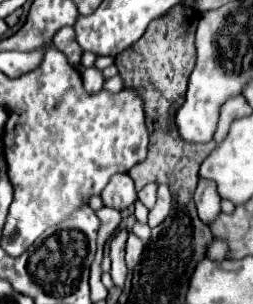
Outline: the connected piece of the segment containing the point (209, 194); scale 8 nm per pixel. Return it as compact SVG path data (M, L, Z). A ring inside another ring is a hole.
M201 178L197 184L197 190L195 190L195 206L197 206L199 218L205 224L213 222L219 216L219 212L221 212L219 202L221 202L221 198L219 198L219 192L215 190L215 182L207 182L205 178Z

